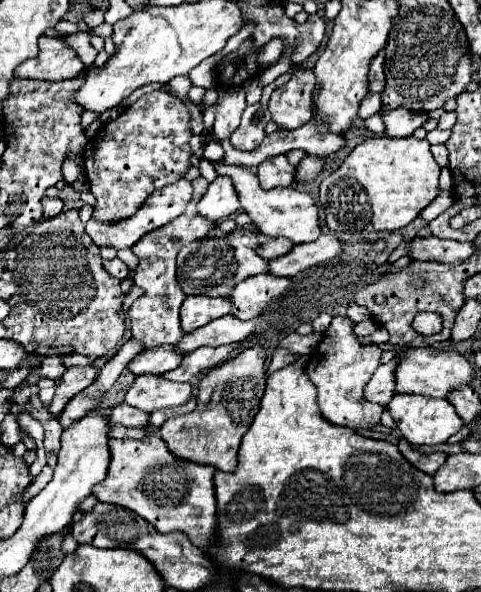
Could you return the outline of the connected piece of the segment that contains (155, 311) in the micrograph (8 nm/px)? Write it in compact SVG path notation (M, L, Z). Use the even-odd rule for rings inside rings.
M190 209L184 215L170 221L168 225L152 231L152 233L146 233L132 247L132 251L140 259L140 265L134 275L134 283L144 293L142 293L142 297L138 297L132 303L132 307L128 309L128 317L130 317L132 339L140 341L144 345L144 349L166 345L166 343L174 345L184 337L184 331L180 329L180 305L186 297L176 281L176 255L178 255L180 245L188 245L196 239L204 239L214 227L216 227L214 221L208 221L206 217L200 217L194 209Z

